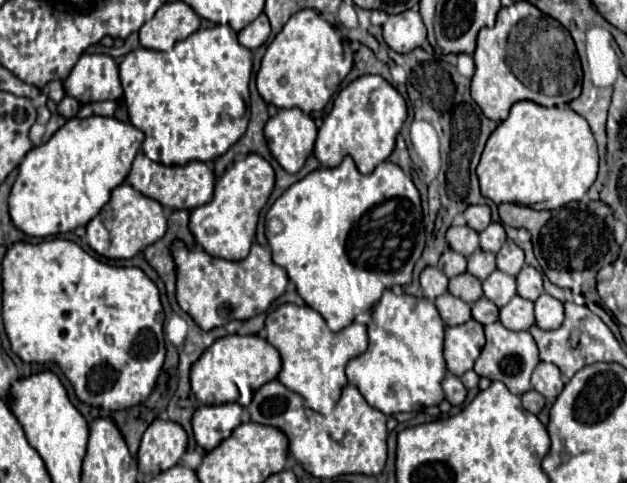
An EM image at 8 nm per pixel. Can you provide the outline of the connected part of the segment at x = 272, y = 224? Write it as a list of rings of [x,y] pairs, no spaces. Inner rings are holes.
[[[344,157],[338,167],[320,167],[290,185],[274,201],[266,217],[269,220],[265,235],[272,249],[272,261],[286,269],[298,295],[324,317],[332,331],[344,329],[356,315],[370,311],[382,297],[384,289],[408,285],[414,263],[424,249],[420,193],[412,179],[392,161],[380,163],[370,175],[360,173],[350,157]]]

